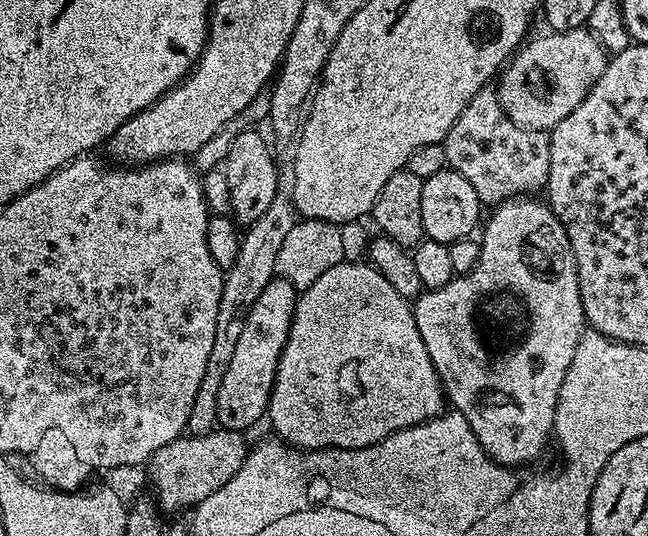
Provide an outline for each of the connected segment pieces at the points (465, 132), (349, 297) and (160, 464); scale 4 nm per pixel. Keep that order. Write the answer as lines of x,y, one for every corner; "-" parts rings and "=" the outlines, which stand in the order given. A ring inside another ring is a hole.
495,87
478,90
474,98
458,114
458,122
450,126
442,142
448,167
453,168
478,194
481,205
499,206
507,200
527,197
545,187
550,174
550,135
547,131
521,128
506,114
=
342,262
338,266
326,270
326,274
322,274
322,278
318,278
318,282
314,282
309,288
305,288
299,293
294,318
290,326
290,334
286,338
286,346
282,350
280,361
278,362
278,370
276,371
274,386
270,394
266,420
267,423
272,423
272,428
276,431
273,433
279,439
283,440
285,444
291,444
292,447
301,450
374,446
398,430
413,428
416,424
432,420
445,411
446,408
444,386
438,378
434,362
430,360
430,354
426,354
426,342
422,342
422,334
418,334
416,313
413,305
404,300
402,294
398,294
398,290
394,290
394,286
390,286
390,282
386,282
386,278
382,278
380,271
372,267
371,263
348,263
=
217,426
205,436
179,436
177,440
155,452
146,465
146,471
148,480
156,491
154,496
161,513
180,512
183,508
193,509
206,498
210,498
214,490
226,486
226,482
230,482
230,478
238,474
242,462
246,462
250,447
250,440
246,437
244,432

